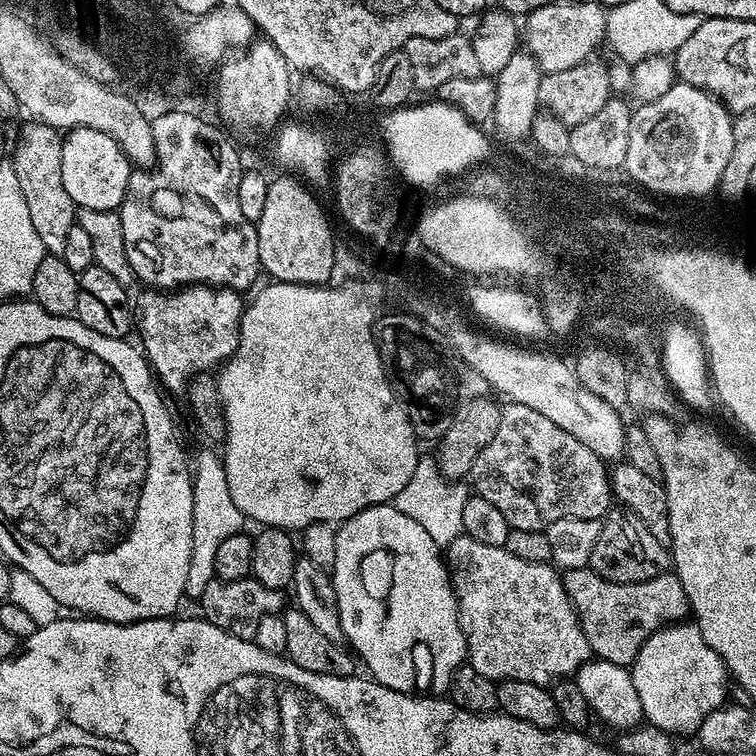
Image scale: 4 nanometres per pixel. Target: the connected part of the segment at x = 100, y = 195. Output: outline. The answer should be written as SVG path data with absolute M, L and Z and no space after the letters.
M73 128L63 137L62 186L77 209L116 210L128 192L128 179L134 168L118 142L100 130Z

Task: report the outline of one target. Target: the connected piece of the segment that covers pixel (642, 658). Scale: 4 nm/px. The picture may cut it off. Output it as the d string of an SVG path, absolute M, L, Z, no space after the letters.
M673 622L650 634L632 659L630 671L644 711L643 719L676 738L699 733L706 714L718 710L730 696L728 669L720 655L706 646L706 638L692 622Z

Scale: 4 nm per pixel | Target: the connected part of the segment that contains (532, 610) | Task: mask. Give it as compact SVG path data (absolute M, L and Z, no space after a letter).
M463 534L458 538L454 538L454 542L450 542L446 546L446 563L452 577L452 588L456 591L456 605L460 611L460 625L464 631L466 646L468 647L466 660L474 670L478 670L478 674L486 674L486 678L497 682L501 680L517 680L518 682L534 682L535 684L551 686L558 680L575 677L579 668L587 663L593 655L591 646L586 642L586 634L580 629L580 623L576 617L576 609L573 608L572 602L564 589L561 573L551 563L522 562L522 558L514 558L514 554L507 552L504 547L486 546L482 542Z

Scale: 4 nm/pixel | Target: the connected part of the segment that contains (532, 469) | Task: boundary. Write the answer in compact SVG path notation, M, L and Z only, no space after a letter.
M511 402L503 405L498 434L478 454L471 480L475 495L502 510L509 529L543 532L567 516L600 520L614 504L609 465L590 446L582 446L538 410Z

